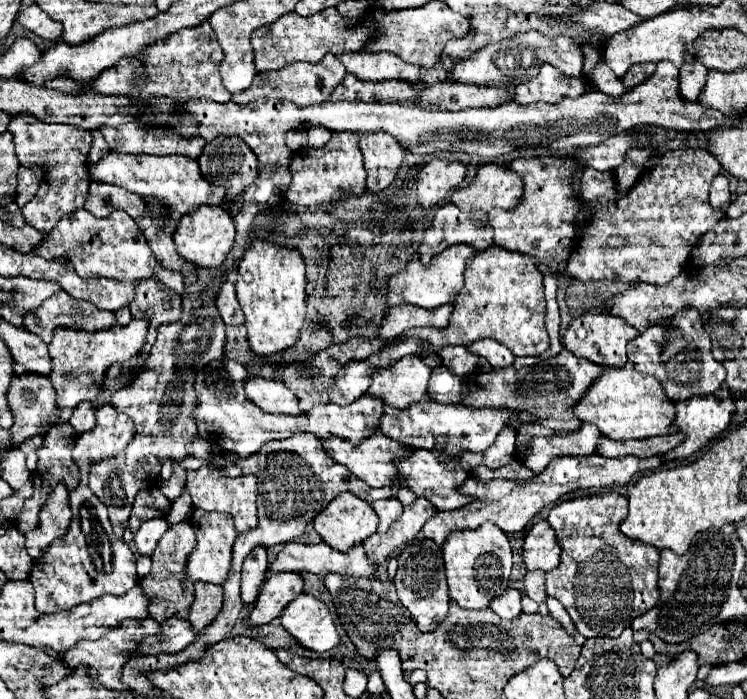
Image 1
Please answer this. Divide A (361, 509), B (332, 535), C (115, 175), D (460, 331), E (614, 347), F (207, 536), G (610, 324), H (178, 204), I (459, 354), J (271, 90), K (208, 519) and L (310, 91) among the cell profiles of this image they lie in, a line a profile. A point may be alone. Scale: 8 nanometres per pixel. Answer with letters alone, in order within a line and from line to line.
A B
C H
D
E G
F K
I
J L

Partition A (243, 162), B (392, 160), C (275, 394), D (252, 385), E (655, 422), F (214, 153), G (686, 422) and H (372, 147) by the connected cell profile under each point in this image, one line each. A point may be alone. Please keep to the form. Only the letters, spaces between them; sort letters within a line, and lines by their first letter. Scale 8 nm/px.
A F
B H
C D
E
G

